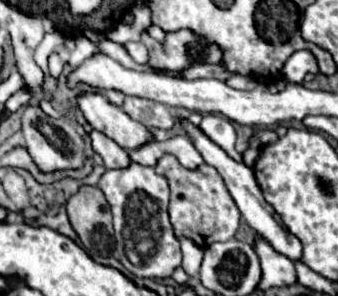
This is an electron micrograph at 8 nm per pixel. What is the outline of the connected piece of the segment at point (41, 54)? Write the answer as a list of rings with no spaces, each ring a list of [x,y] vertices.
[[[54,30],[53,32],[46,33],[43,41],[37,46],[34,53],[34,59],[44,72],[44,82],[50,77],[48,71],[48,58],[51,52],[62,48],[64,43],[65,37],[58,31]]]

